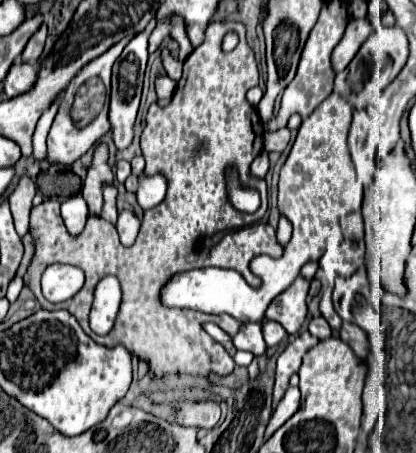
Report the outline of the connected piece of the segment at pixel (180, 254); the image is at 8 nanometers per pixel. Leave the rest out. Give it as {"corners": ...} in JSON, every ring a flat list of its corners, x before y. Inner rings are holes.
{"corners":[[212,22,206,30,206,40,202,46,198,46,184,62,184,74,176,86,174,98,166,108,160,108,158,104,152,104,146,116,146,128,142,132,140,138,140,146,142,146,142,154,146,160,146,174,156,174,162,172,168,178,168,192,166,198,156,206,144,212,144,220,142,220,142,228,140,234,136,238,136,242,126,248,120,244,120,240,116,238,116,227,110,224,108,220,102,220,100,216,92,216,86,222,86,230,78,236,72,238,66,232,64,220,60,216,60,202,58,200,44,200,40,206,32,208,30,214,30,234,34,238,34,258,32,264,28,268,28,272,24,274,24,282,30,286,30,290,36,294,40,306,44,310,58,310,58,306,66,308,84,328,84,332,98,344,102,346,116,346,116,344,124,344,130,352,130,356,136,356,138,360,146,360,150,364,150,372,156,378,164,378,168,374,186,374,186,376,204,376,208,378,212,372,216,372,218,376,228,376,234,370,234,360,228,354,228,350,212,340,204,330,202,324,212,320,218,326,222,326,228,336,236,336,236,332,240,330,242,322,238,322,232,316,226,314,202,314,202,312,186,312,186,310,178,310,178,308,164,308,158,304,158,290,166,284,166,280,170,276,174,276,180,270,190,270,190,268,204,268,204,266,218,266,218,268,234,268,240,274,244,274,246,282,252,286,260,286,260,280,250,272,248,264,254,256,258,254,268,254,272,258,280,258,282,256,282,246,276,242,276,232,270,224,260,224,262,216,266,214,264,206,256,212,256,214,246,214,240,212,232,206,232,202,228,200,228,190,226,190,226,170,236,170,238,172,238,180,240,184,244,184,244,188,256,188,256,190,266,190,266,182,264,180,256,180,250,176,250,164,252,160,262,152,264,144,262,137,264,136,264,128,258,117,256,108,248,104,246,100,246,92,252,86,258,86,258,64,254,58,254,50,246,44,244,38,244,26,240,22],[226,32,236,32,240,42,234,50,224,52,222,50,222,40],[204,142,204,152,198,152,198,144],[50,264,72,264,84,270,86,274,86,282,80,288,80,292,66,300,64,304,50,304,40,290,40,276,42,272,50,266],[104,276,116,276,120,280,122,286,122,304,120,304,120,318,116,318,114,330,110,330,110,334,106,336,98,336,90,330,88,326,88,312,92,308,92,300,94,300,94,288,96,284,104,278]]}

